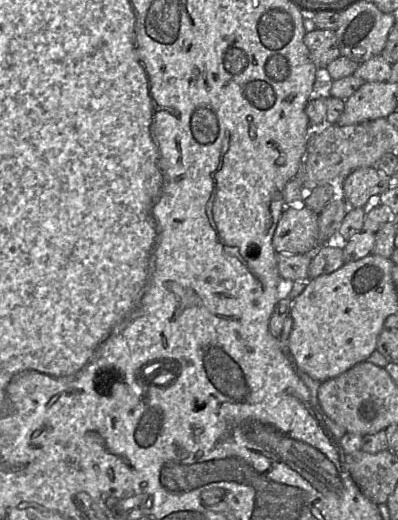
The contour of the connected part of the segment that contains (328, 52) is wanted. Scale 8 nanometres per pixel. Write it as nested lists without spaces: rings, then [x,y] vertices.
[[[315,29],[305,34],[304,43],[320,71],[325,71],[327,65],[340,56],[335,31]]]

